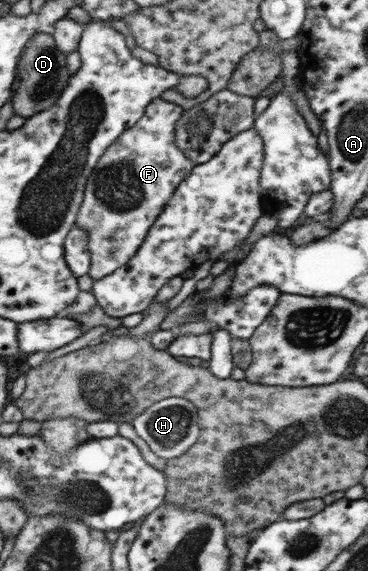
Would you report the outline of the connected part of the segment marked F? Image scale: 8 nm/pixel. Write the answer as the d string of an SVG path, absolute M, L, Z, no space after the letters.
M158 97L146 108L139 121L130 129L124 130L115 144L106 149L87 179L75 225L88 232L91 257L88 274L94 281L110 275L134 257L178 184L194 169L195 163L186 158L184 152L176 146L175 126L183 112L184 109L178 105L164 102Z

